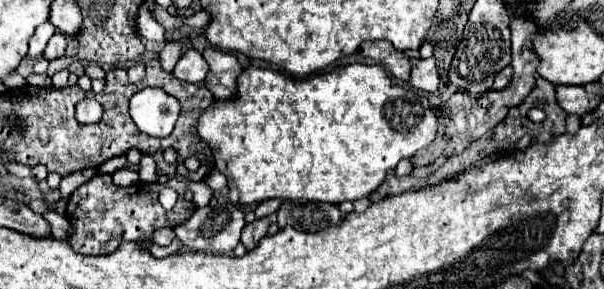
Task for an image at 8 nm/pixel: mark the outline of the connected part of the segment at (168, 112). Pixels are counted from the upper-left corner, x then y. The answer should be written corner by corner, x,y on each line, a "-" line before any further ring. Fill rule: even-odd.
144,88
130,98
130,116
140,132
166,138
180,114
180,103
160,88

